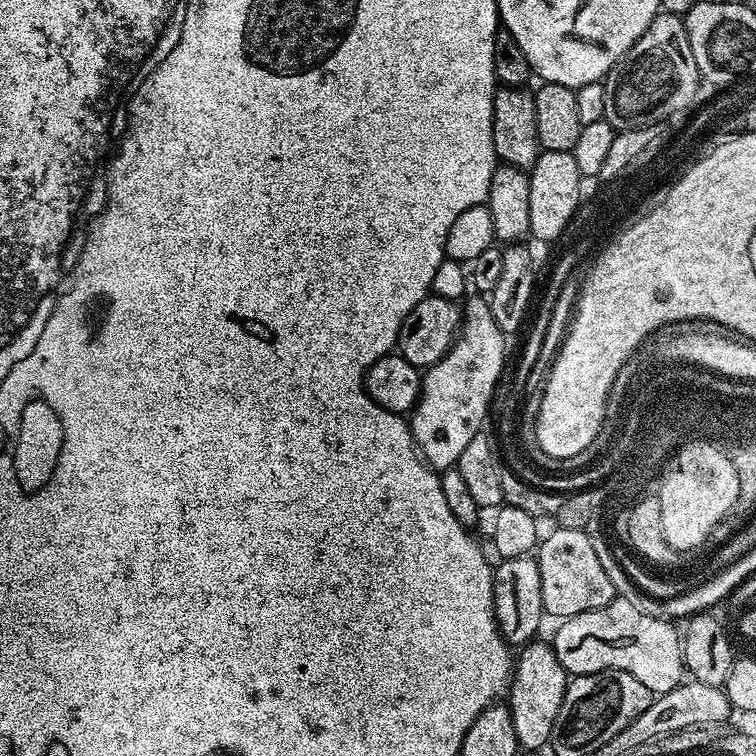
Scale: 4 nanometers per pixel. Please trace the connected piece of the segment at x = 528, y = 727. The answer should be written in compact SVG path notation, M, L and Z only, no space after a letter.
M529 642L519 649L518 655L514 660L514 675L510 685L510 691L506 696L508 709L512 711L514 718L514 734L518 738L521 749L540 748L549 743L552 739L552 727L558 718L558 710L562 710L564 695L568 689L570 679L568 671L558 662L556 651L552 649L551 643Z

